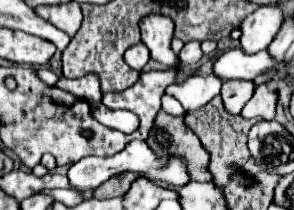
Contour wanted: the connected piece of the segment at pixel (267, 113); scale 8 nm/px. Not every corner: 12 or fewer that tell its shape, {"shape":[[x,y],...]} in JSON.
{"shape":[[259,84],[243,118],[273,120],[277,94],[267,84]]}

